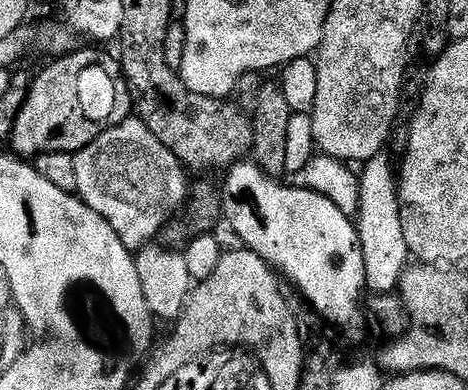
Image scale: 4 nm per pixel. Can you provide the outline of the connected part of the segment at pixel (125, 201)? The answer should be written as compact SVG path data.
M138 116L99 134L93 144L74 155L77 164L77 194L93 212L97 212L128 250L138 252L154 243L163 225L183 209L189 193L188 171L145 128Z

